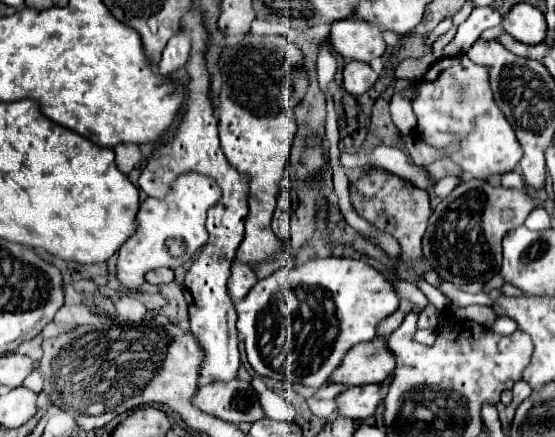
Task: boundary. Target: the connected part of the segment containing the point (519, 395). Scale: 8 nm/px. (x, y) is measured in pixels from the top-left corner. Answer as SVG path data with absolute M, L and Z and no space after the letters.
M517 382L517 384L513 386L513 400L511 400L511 404L509 404L509 418L511 418L511 414L517 410L517 406L519 406L529 394L531 394L531 388L529 388L527 384Z

